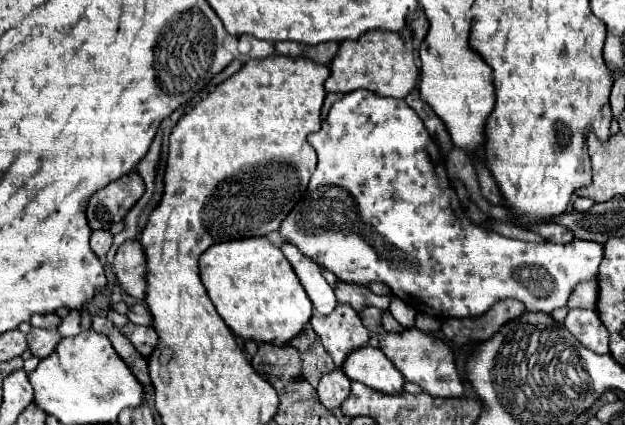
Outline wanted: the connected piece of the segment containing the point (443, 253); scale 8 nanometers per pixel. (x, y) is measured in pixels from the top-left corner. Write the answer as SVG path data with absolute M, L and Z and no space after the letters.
M363 88L355 92L347 92L341 100L337 100L327 118L321 122L319 132L309 134L309 144L317 152L317 170L311 176L309 190L301 198L303 204L295 206L287 218L281 222L279 234L285 238L285 242L297 246L305 256L309 256L315 264L331 270L341 282L345 284L357 284L357 286L369 286L371 282L383 282L391 288L391 292L411 304L417 312L429 312L435 318L469 318L469 316L483 316L495 302L515 298L525 304L529 312L551 312L555 308L567 306L571 292L575 290L577 284L587 282L587 280L597 280L599 274L599 262L603 260L603 244L593 242L593 240L573 240L569 244L529 244L521 240L511 240L505 238L497 232L489 232L479 224L473 224L469 218L465 218L461 202L449 182L447 170L445 170L445 160L441 150L437 148L435 140L429 136L427 128L423 126L423 120L417 116L415 110L411 110L405 100L393 100L393 98L379 98L377 94L371 94Z

